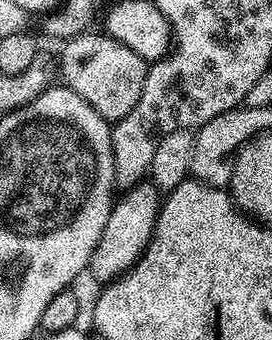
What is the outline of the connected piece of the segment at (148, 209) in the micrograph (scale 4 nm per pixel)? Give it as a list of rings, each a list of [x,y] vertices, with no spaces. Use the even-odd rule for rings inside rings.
[[[139,182],[127,189],[121,196],[124,197],[119,197],[110,210],[106,228],[102,230],[102,236],[94,246],[93,254],[87,264],[87,271],[92,272],[93,278],[100,286],[119,280],[129,268],[136,265],[150,242],[156,219],[160,213],[162,193],[151,182]]]

